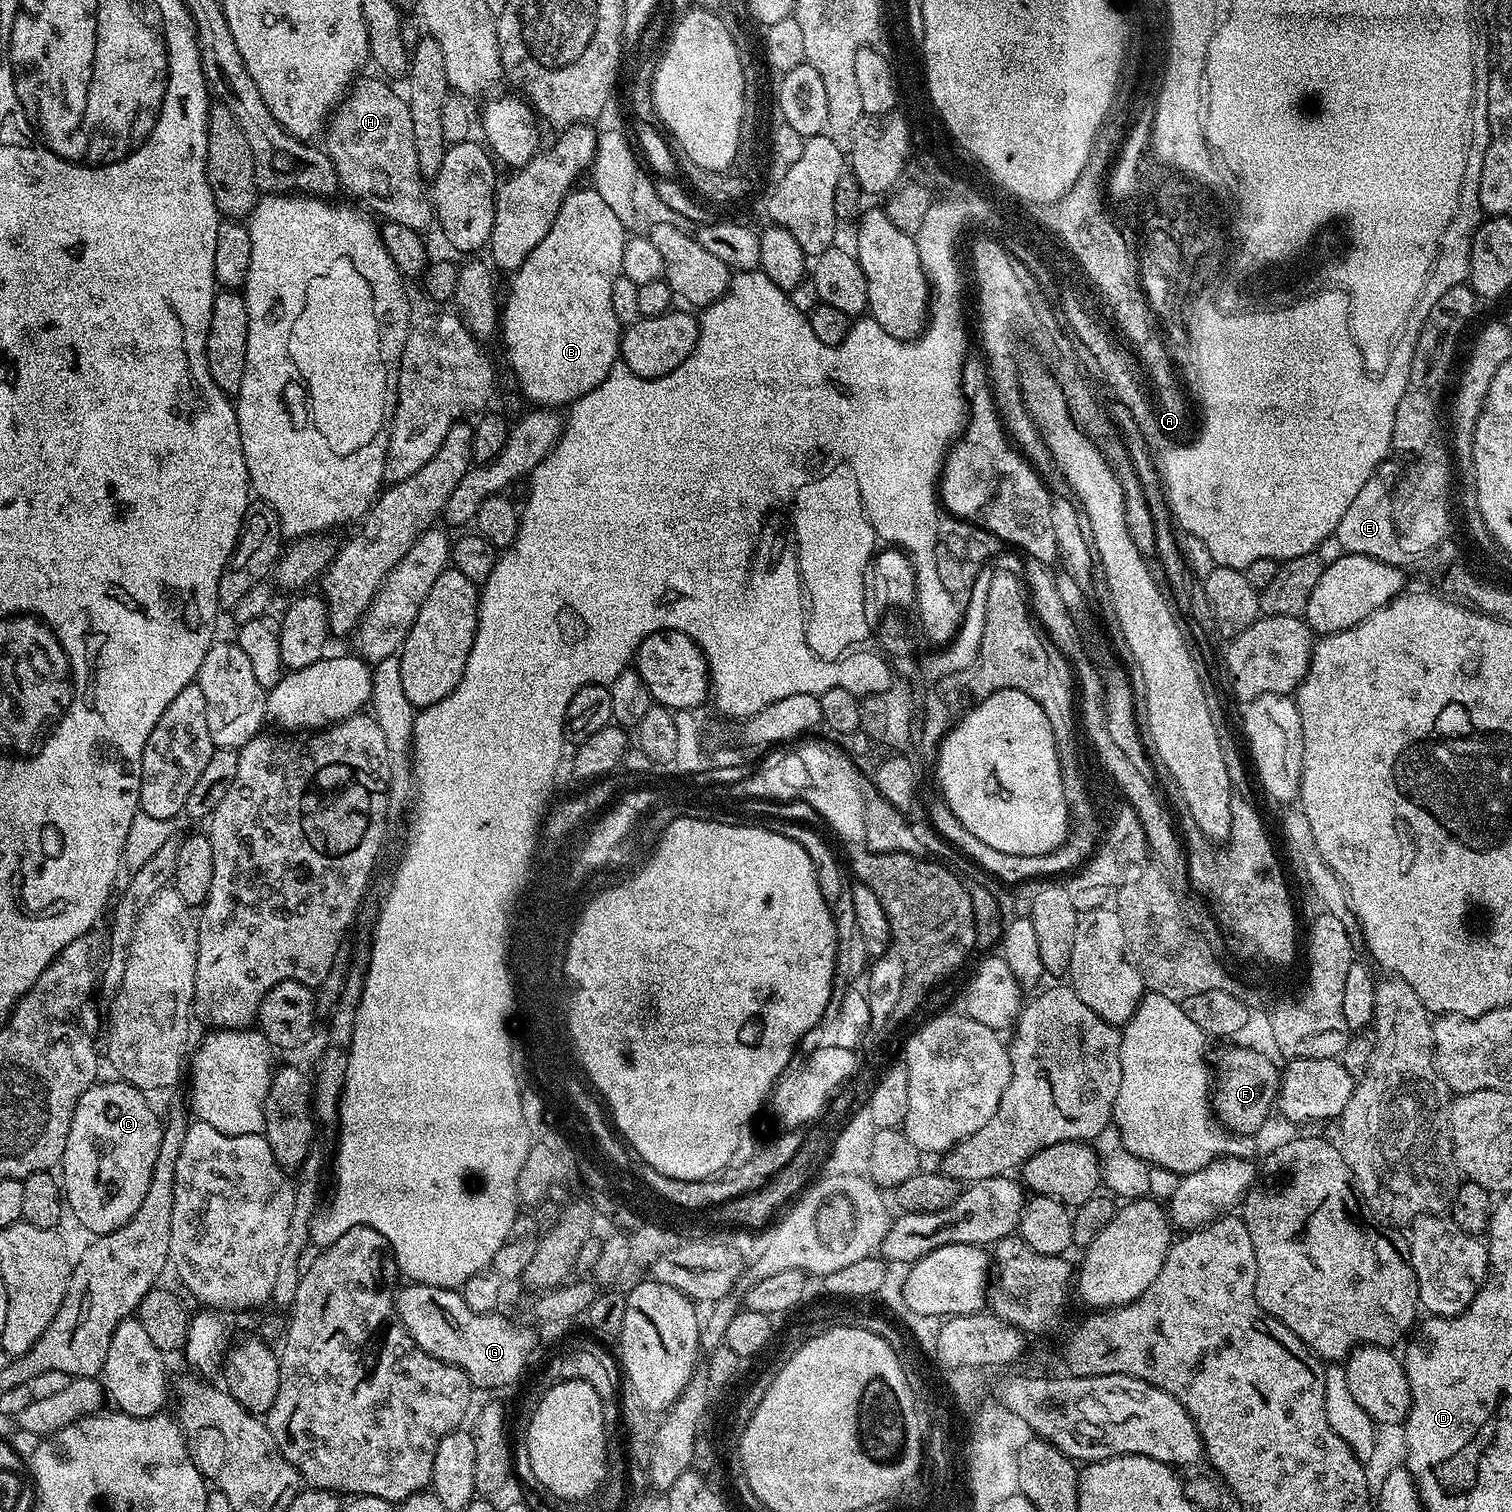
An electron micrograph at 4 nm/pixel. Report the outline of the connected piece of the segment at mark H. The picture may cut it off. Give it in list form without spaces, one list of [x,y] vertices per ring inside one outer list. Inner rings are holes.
[[[357,79],[346,93],[346,99],[335,109],[334,115],[326,125],[328,157],[336,167],[336,177],[340,180],[343,191],[357,196],[365,209],[371,210],[377,217],[385,216],[385,221],[401,224],[418,233],[434,220],[434,205],[426,187],[425,177],[420,175],[418,150],[414,150],[414,122],[410,122],[410,110],[407,99],[400,96],[383,79]]]

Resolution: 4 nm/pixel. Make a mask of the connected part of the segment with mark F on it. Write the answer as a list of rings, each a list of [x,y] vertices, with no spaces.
[[[1228,1048],[1220,1056],[1220,1065],[1214,1068],[1213,1113],[1228,1131],[1253,1134],[1263,1126],[1268,1111],[1273,1111],[1279,1087],[1278,1068],[1266,1057],[1248,1048]]]

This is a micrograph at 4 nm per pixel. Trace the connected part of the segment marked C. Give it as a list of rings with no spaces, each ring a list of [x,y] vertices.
[[[112,1078],[109,1084],[97,1082],[91,1088],[86,1089],[82,1098],[78,1098],[78,1106],[74,1110],[74,1118],[70,1122],[70,1134],[66,1138],[66,1150],[58,1165],[59,1175],[62,1177],[62,1195],[66,1201],[66,1208],[69,1213],[76,1215],[76,1220],[85,1228],[86,1231],[92,1232],[93,1237],[106,1235],[108,1232],[118,1230],[130,1222],[138,1212],[138,1206],[142,1206],[142,1198],[150,1186],[150,1174],[154,1174],[154,1158],[158,1158],[158,1146],[162,1142],[162,1130],[164,1124],[156,1117],[154,1109],[148,1105],[149,1097],[133,1084],[125,1084],[119,1078]]]

